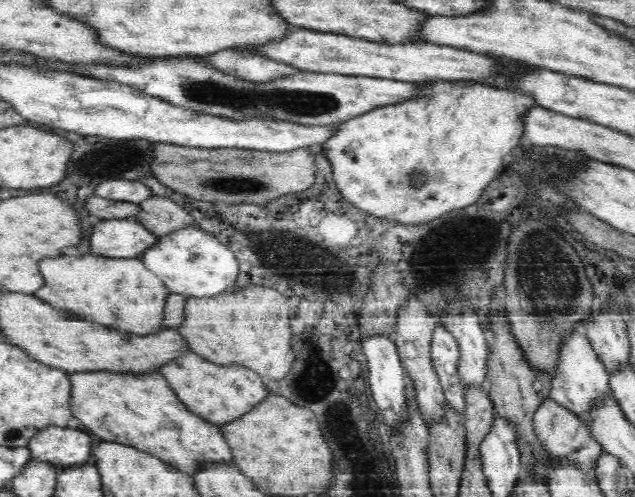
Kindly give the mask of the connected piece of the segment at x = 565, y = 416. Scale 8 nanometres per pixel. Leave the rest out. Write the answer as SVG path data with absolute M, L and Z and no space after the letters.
M547 396L533 412L531 425L533 425L533 432L537 440L544 446L548 454L567 457L569 461L573 461L581 469L594 468L602 446L594 439L586 419L579 416L577 412L573 412L570 408L559 404L559 401Z

